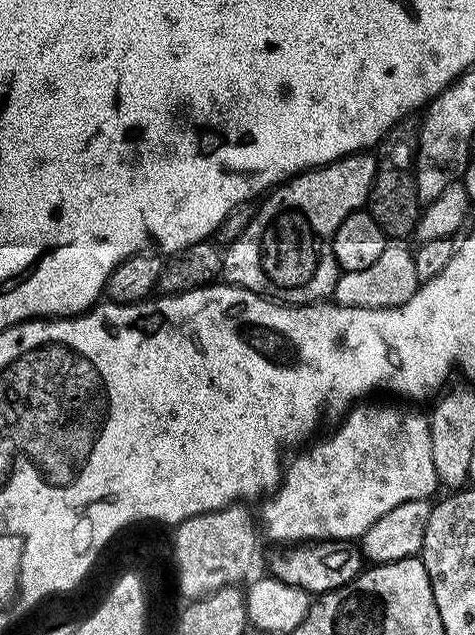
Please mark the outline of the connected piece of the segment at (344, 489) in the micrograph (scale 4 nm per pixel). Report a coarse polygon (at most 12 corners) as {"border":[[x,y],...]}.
{"border":[[354,405],[260,503],[273,542],[357,540],[434,497],[428,417]]}

